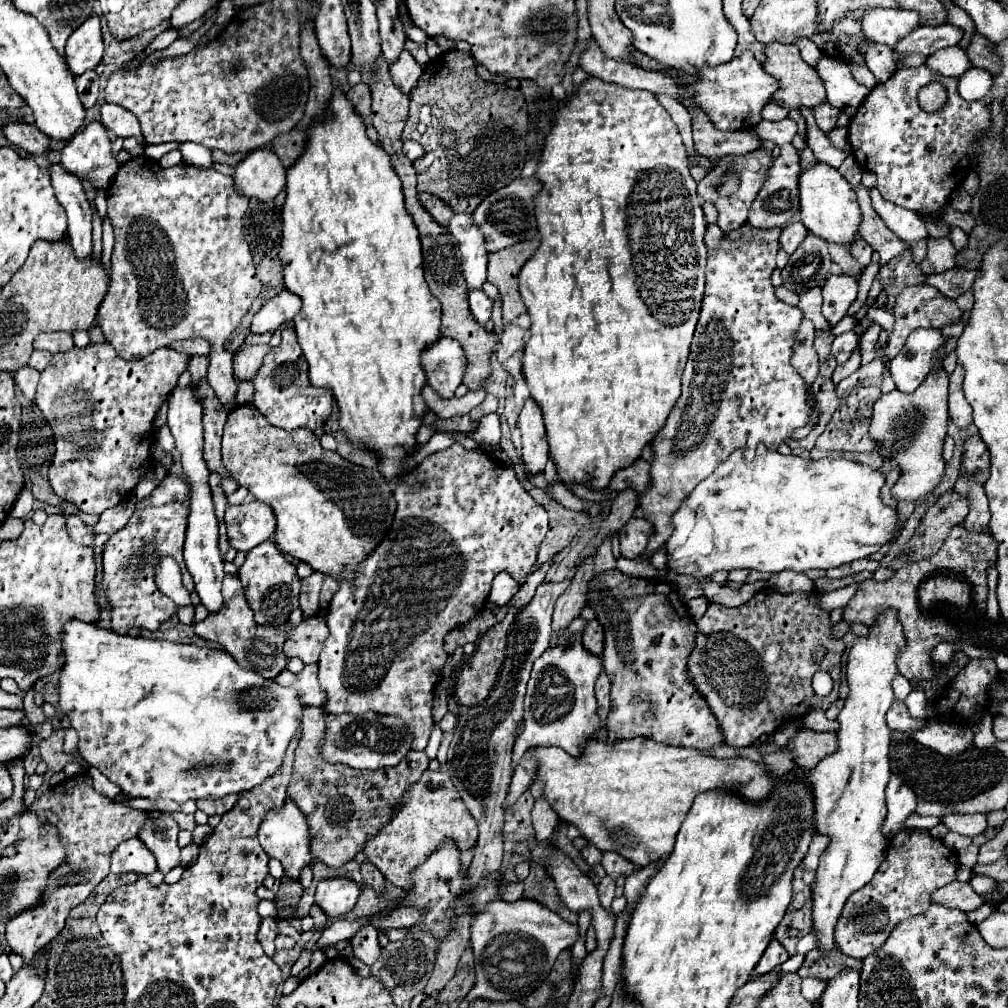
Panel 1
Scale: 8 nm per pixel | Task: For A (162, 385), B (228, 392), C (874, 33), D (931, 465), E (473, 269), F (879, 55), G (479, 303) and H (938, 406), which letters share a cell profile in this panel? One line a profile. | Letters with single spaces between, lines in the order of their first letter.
A
B
C
D H
E
F
G

